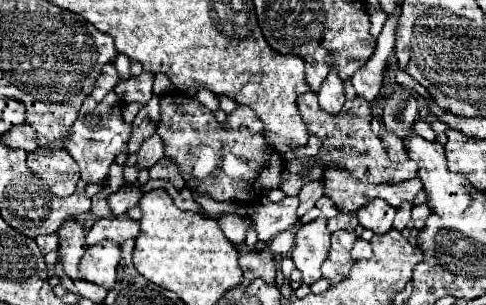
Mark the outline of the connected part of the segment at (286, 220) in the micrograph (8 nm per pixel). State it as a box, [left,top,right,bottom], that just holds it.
[251,195,299,241]

